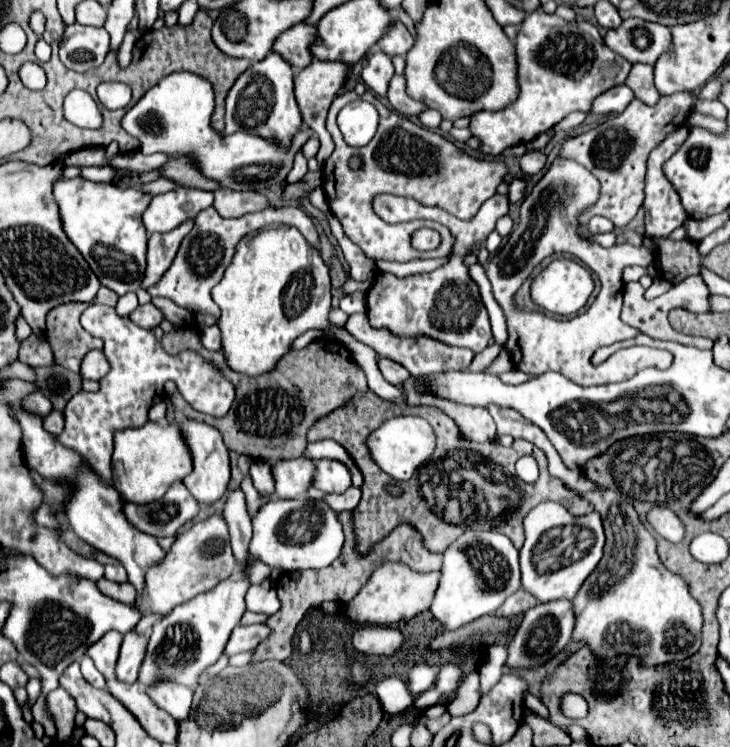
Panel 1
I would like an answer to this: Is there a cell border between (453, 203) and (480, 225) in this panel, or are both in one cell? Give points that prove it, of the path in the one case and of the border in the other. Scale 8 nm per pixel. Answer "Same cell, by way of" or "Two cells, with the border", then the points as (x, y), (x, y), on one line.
Two cells, with the border (414, 199), (425, 206), (442, 208), (445, 212), (455, 216), (455, 218), (459, 218), (459, 220), (469, 221), (477, 215), (483, 202), (497, 192)

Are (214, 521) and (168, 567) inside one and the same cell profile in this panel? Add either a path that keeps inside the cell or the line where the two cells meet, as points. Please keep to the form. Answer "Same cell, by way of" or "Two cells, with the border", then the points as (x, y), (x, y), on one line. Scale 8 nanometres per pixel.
Same cell, by way of (191, 547)

